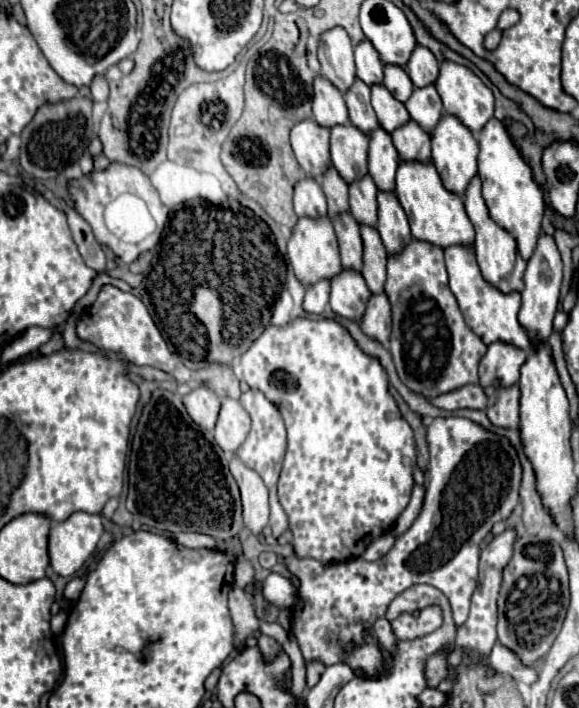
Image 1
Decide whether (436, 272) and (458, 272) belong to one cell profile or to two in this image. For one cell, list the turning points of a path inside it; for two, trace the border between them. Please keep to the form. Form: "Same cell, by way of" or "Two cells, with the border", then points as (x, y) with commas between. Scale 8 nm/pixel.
Two cells, with the border (444, 250), (449, 286), (452, 293), (456, 296), (460, 311), (466, 320), (466, 325), (469, 325), (469, 328), (487, 346)

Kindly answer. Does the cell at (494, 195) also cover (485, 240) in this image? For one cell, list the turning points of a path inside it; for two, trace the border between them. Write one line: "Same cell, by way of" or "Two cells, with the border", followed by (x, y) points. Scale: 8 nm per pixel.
Two cells, with the border (478, 174), (481, 181), (482, 197), (492, 221), (495, 221), (502, 229), (507, 230), (511, 234), (516, 240), (518, 253), (527, 262)

